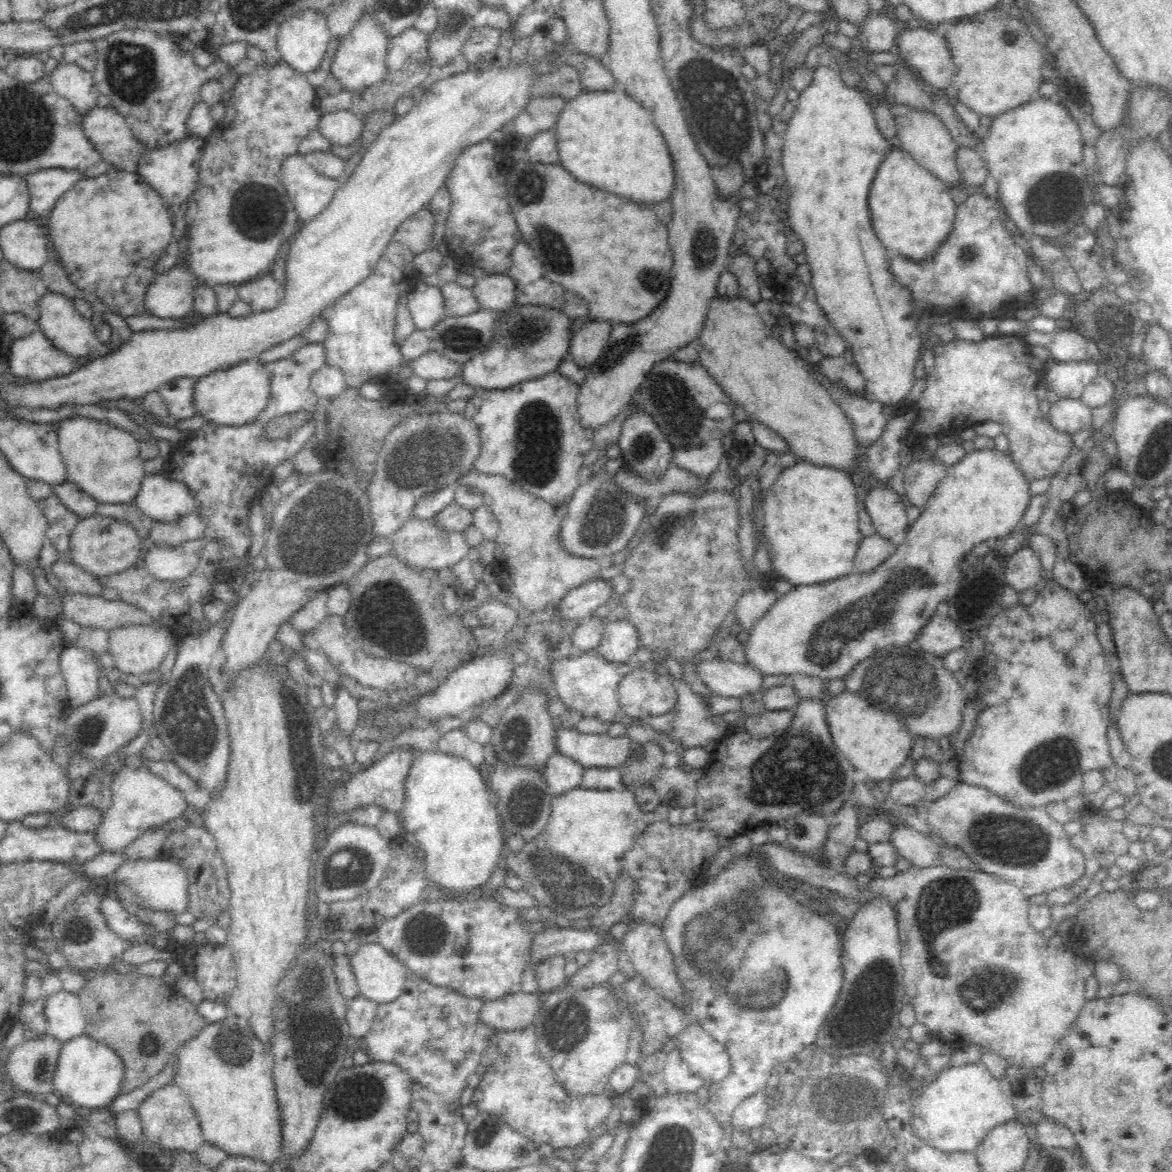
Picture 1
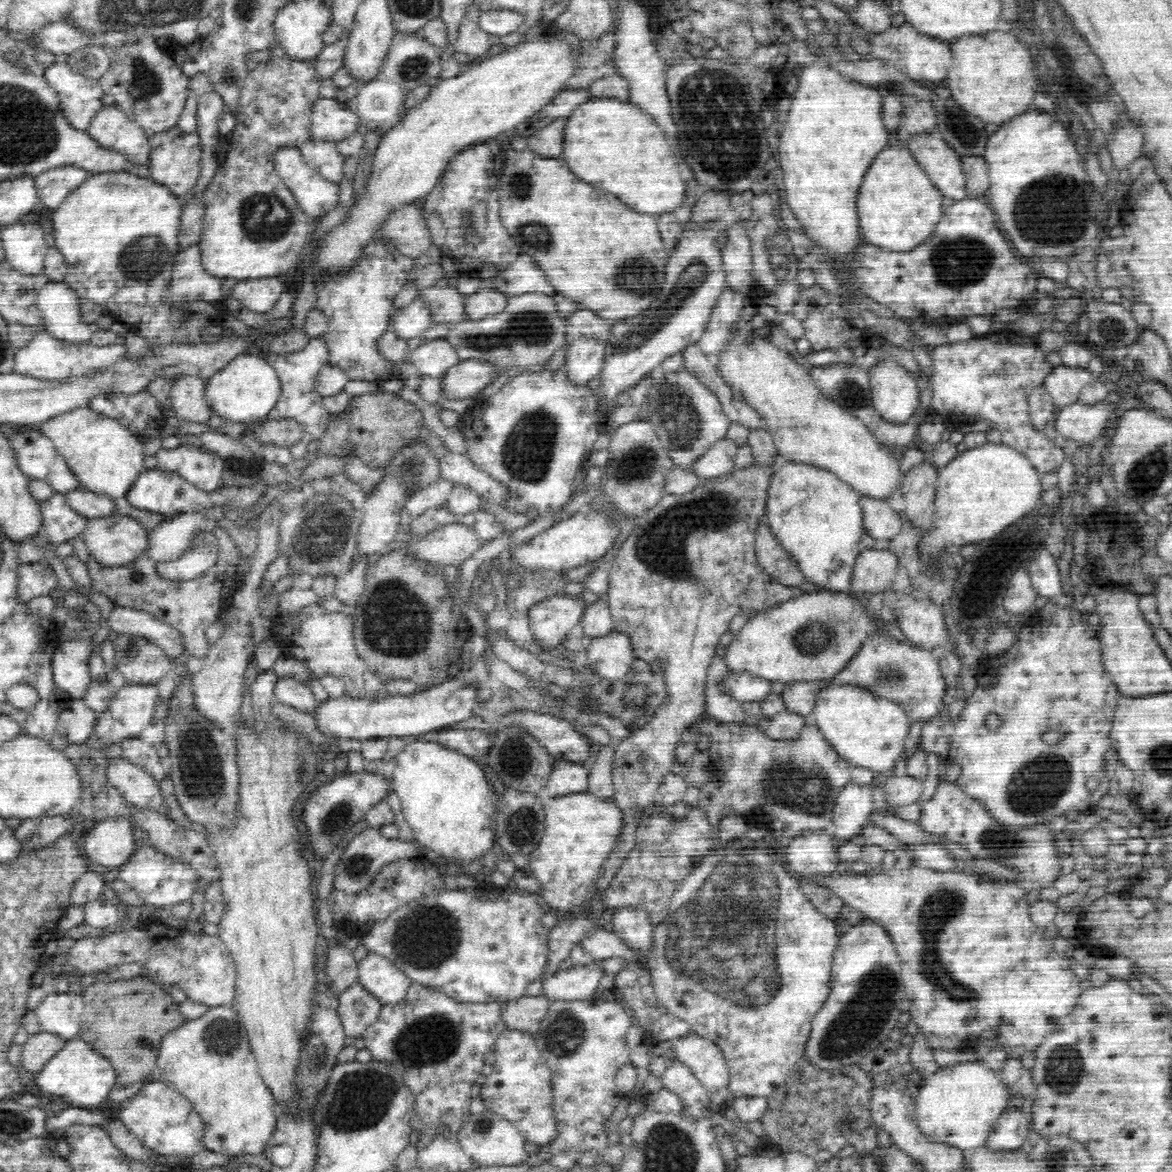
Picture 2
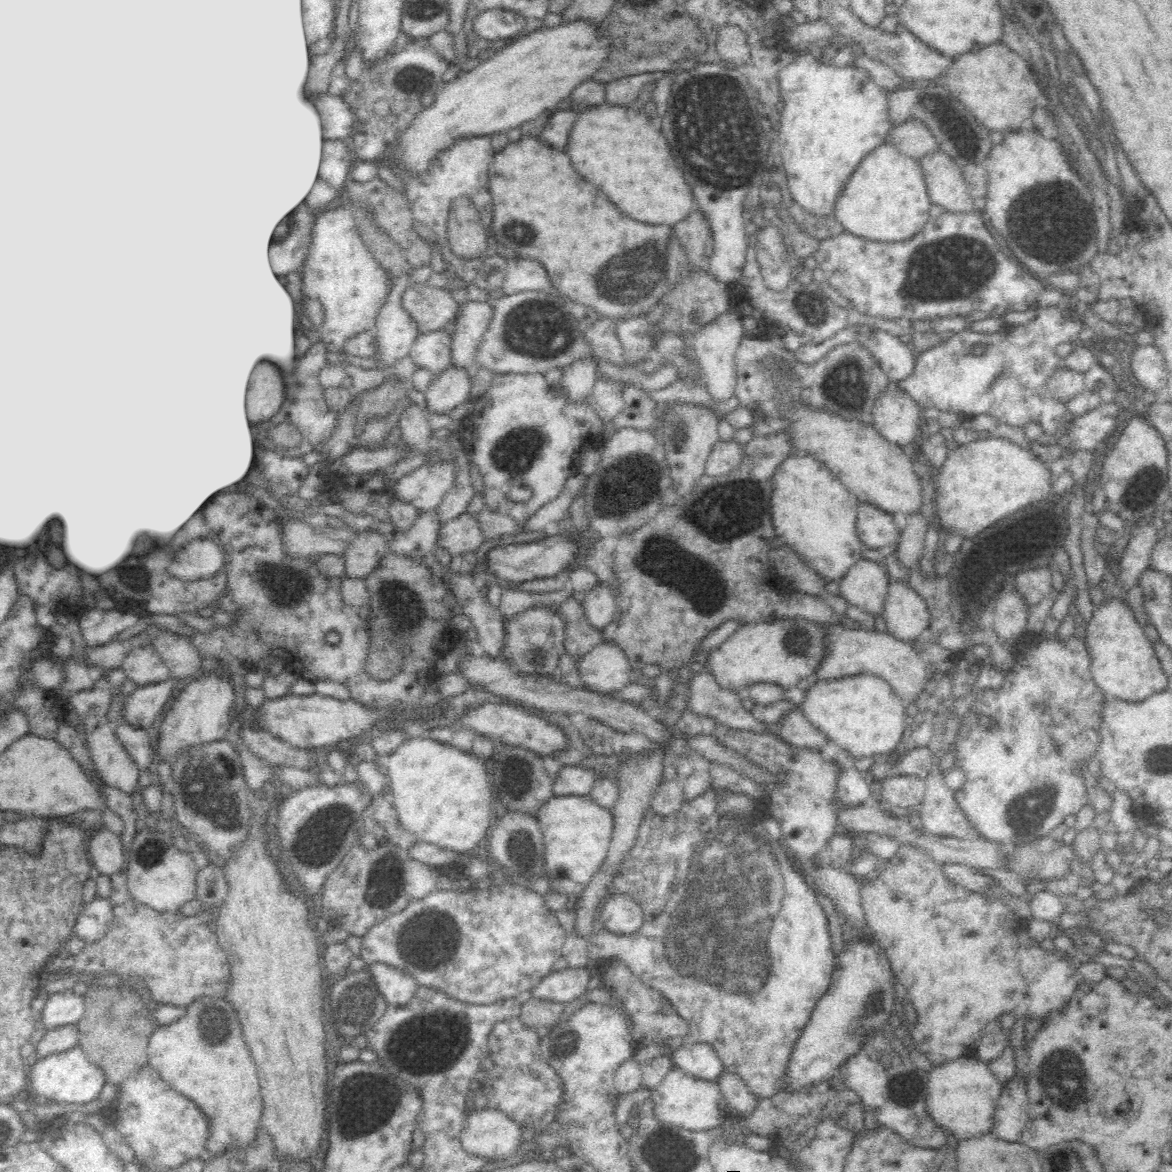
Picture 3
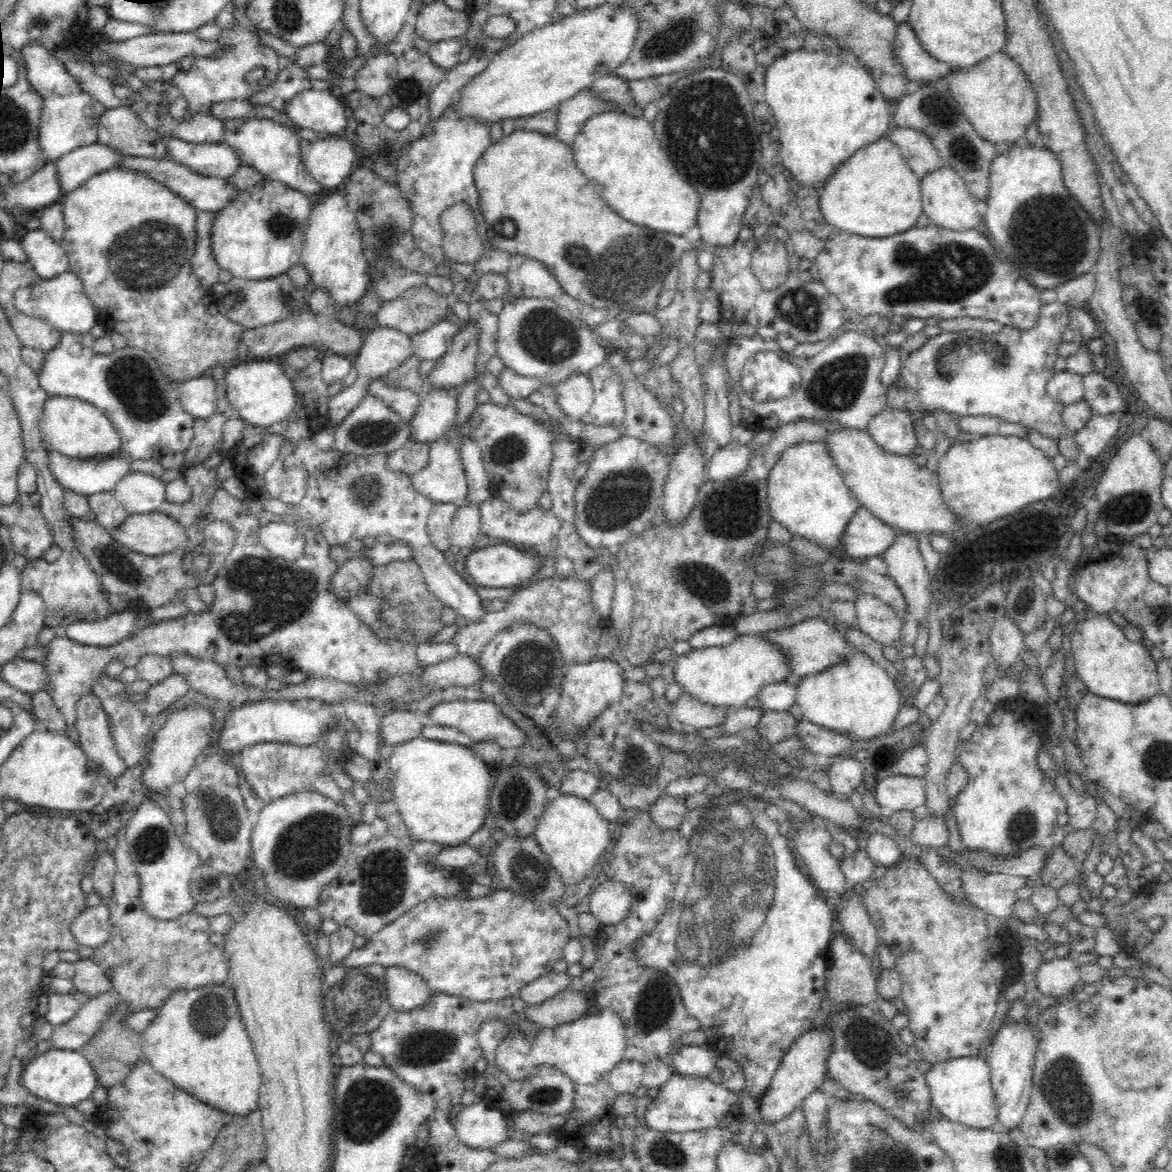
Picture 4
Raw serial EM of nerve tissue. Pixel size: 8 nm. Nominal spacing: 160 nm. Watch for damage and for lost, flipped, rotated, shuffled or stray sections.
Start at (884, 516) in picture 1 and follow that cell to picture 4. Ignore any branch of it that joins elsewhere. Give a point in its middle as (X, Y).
(868, 536)

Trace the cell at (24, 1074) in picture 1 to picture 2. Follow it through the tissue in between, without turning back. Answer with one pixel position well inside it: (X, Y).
(40, 1049)

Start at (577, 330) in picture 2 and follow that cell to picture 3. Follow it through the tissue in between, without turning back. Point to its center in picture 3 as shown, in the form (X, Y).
(602, 336)

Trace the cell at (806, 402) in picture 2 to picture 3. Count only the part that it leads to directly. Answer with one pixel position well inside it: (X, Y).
(878, 473)

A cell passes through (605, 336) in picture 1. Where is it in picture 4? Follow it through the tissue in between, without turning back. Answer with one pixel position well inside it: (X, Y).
(574, 395)

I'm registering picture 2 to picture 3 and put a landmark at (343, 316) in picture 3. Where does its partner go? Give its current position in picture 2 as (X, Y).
(343, 316)

